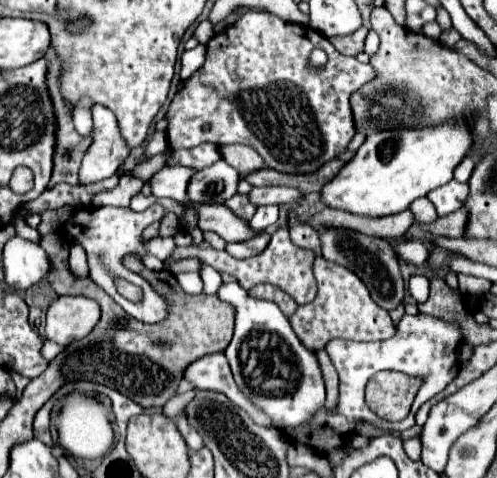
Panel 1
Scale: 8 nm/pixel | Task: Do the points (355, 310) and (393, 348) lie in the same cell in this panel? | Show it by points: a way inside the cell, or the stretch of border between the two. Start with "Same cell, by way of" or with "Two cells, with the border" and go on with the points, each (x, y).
Two cells, with the border (324, 349), (328, 341), (337, 338), (355, 342), (385, 341), (394, 337), (396, 332), (395, 326)

